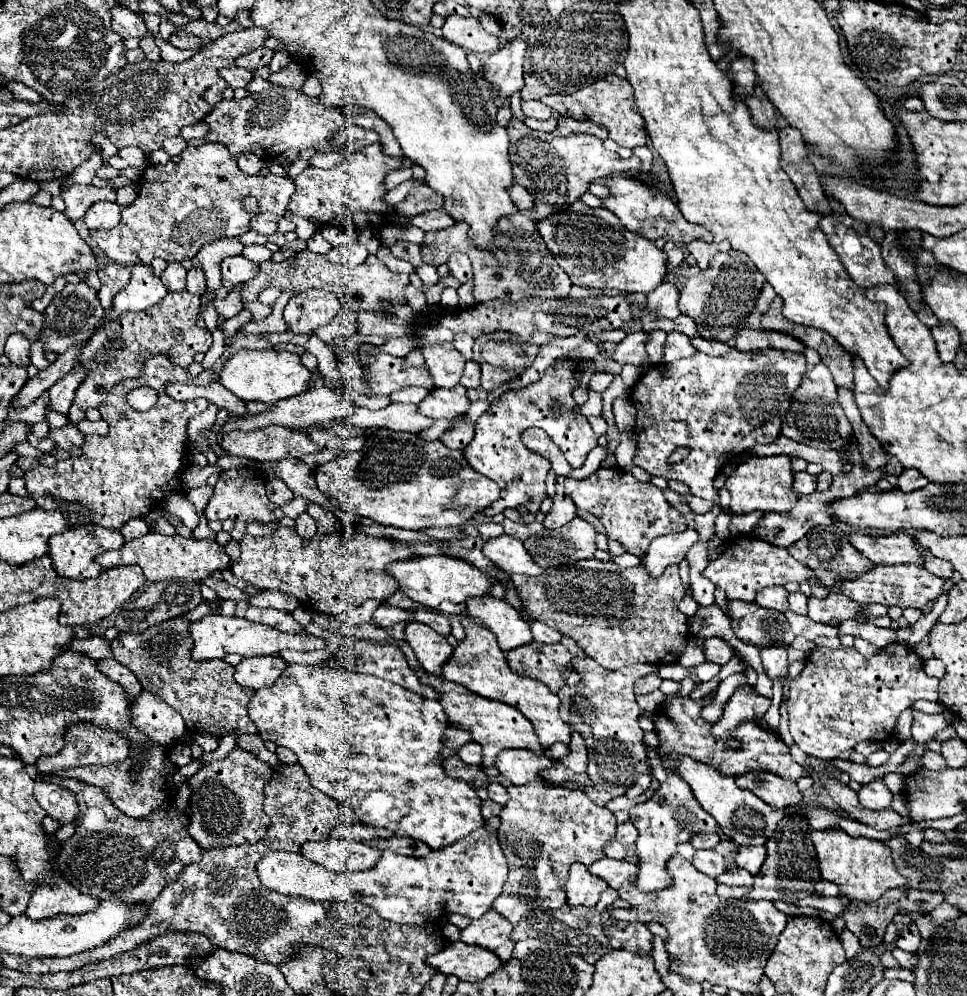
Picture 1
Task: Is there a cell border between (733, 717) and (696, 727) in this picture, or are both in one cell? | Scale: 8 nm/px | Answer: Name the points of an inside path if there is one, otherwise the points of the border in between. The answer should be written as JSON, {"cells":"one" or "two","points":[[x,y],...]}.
{"cells":"two","points":[[711,725],[711,735],[717,741],[723,742],[730,748],[738,749],[741,746],[741,742],[734,738],[731,733],[740,724],[761,720]]}

